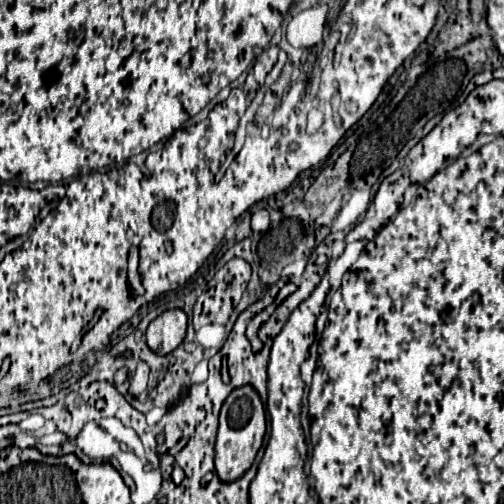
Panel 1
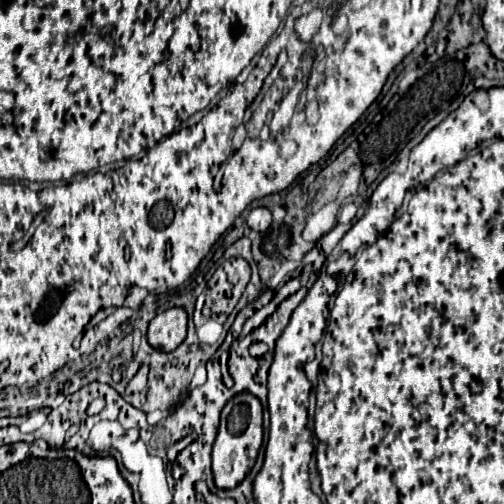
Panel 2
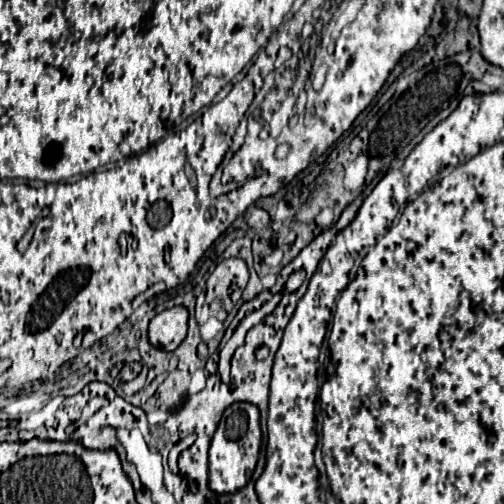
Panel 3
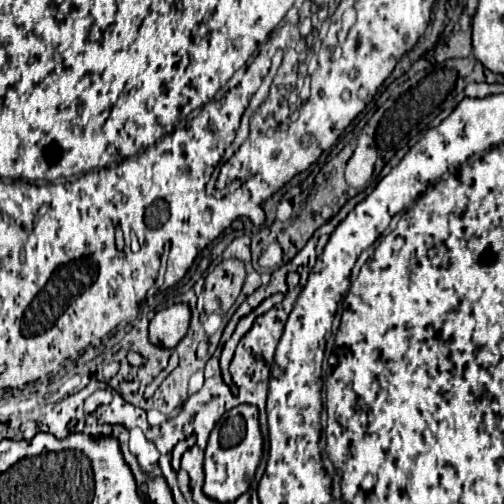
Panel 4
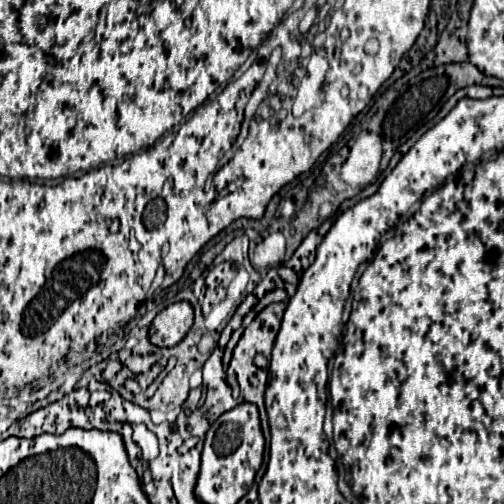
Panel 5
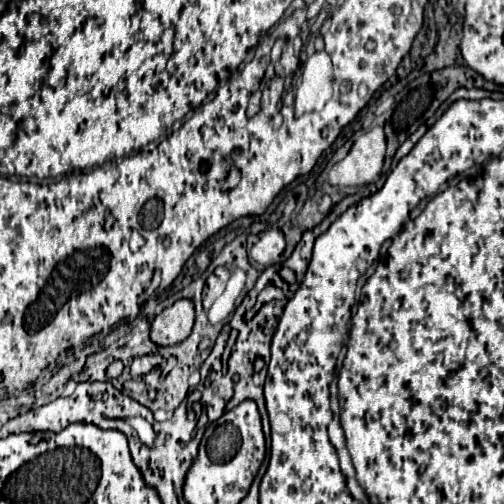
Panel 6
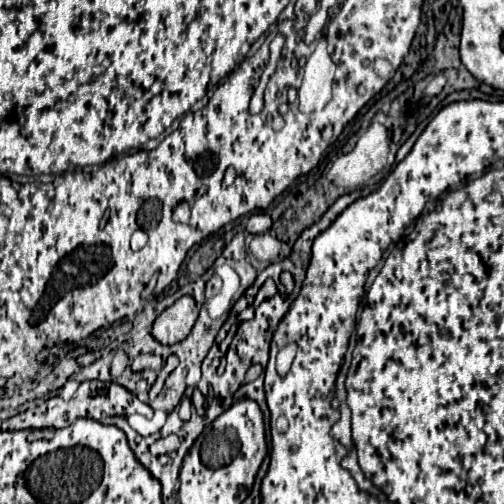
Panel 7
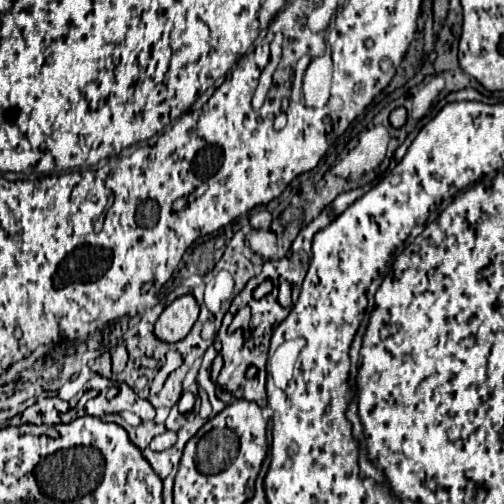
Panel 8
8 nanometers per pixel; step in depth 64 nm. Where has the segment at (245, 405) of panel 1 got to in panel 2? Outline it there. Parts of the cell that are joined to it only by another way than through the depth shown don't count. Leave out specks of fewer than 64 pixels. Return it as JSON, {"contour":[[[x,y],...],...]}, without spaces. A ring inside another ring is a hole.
{"contour":[[[248,392],[236,394],[222,410],[220,416],[220,428],[218,436],[212,448],[212,472],[218,488],[234,488],[238,482],[244,480],[244,476],[250,472],[250,468],[256,462],[258,450],[262,446],[262,404],[256,400],[256,396]]]}

